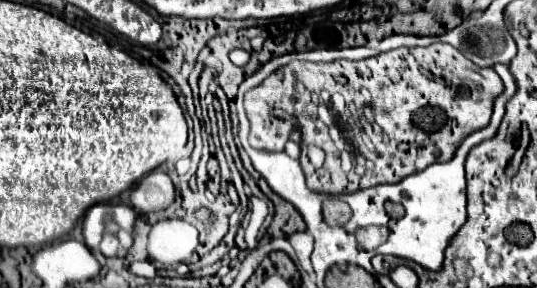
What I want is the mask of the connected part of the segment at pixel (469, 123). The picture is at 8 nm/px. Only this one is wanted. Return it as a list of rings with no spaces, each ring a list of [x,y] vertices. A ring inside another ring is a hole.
[[[433,43],[433,45],[429,45],[429,47],[417,47],[417,49],[407,49],[407,47],[401,47],[401,49],[395,49],[395,51],[389,51],[389,53],[381,53],[381,55],[377,55],[377,57],[373,57],[373,59],[365,59],[365,61],[345,61],[345,59],[341,59],[341,61],[333,61],[333,63],[309,63],[309,61],[297,61],[297,63],[289,63],[289,65],[285,65],[285,67],[281,67],[279,71],[275,71],[273,75],[269,75],[261,85],[257,85],[257,87],[253,87],[253,89],[249,89],[247,93],[245,93],[245,111],[247,111],[247,117],[249,117],[249,121],[251,121],[251,137],[249,137],[249,141],[251,143],[269,143],[269,139],[267,139],[267,133],[275,133],[275,129],[289,129],[289,127],[293,127],[293,123],[299,123],[301,125],[301,129],[303,129],[303,155],[301,155],[301,167],[303,167],[303,171],[305,171],[305,179],[307,179],[307,187],[311,189],[311,191],[317,191],[317,193],[327,193],[327,195],[341,195],[341,193],[353,193],[353,191],[357,191],[357,189],[363,189],[363,187],[373,187],[373,185],[377,185],[377,183],[399,183],[403,177],[407,177],[407,175],[413,175],[413,173],[417,173],[417,171],[421,171],[421,169],[425,169],[425,167],[429,167],[431,163],[443,163],[443,161],[449,161],[453,155],[455,155],[455,151],[457,151],[457,145],[461,143],[461,139],[465,139],[465,135],[469,135],[469,133],[473,133],[473,131],[477,131],[477,129],[481,129],[481,127],[485,127],[487,123],[489,123],[489,119],[491,119],[491,113],[493,113],[493,99],[497,97],[497,95],[501,95],[503,93],[503,81],[499,79],[499,75],[491,69],[491,67],[487,67],[487,69],[483,69],[483,67],[477,67],[475,63],[469,63],[469,59],[465,59],[465,55],[461,55],[461,51],[457,51],[455,47],[449,47],[449,45],[445,45],[445,43]],[[429,55],[437,55],[437,63],[433,63],[433,59],[429,59]],[[299,71],[303,73],[305,71],[305,75],[301,77],[299,75]],[[295,73],[299,75],[297,79],[305,79],[307,77],[307,81],[305,81],[305,93],[297,93],[295,89],[293,89],[293,79],[295,79]],[[307,145],[317,145],[317,147],[321,147],[323,151],[327,151],[327,157],[325,157],[325,163],[323,163],[323,167],[321,169],[313,169],[311,165],[309,165],[309,157],[307,157]],[[343,159],[355,159],[355,165],[359,163],[359,159],[363,161],[363,167],[365,167],[365,171],[363,171],[363,175],[359,175],[355,169],[345,169],[343,167]]]

